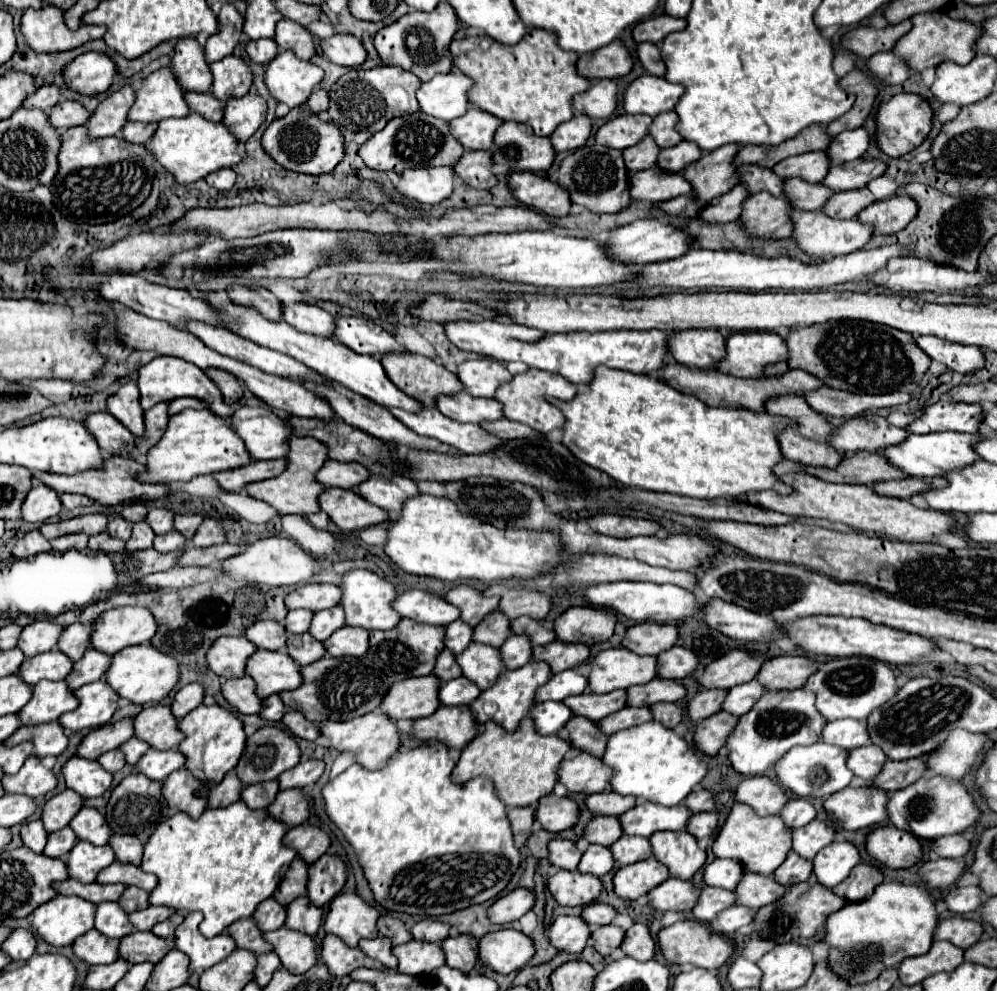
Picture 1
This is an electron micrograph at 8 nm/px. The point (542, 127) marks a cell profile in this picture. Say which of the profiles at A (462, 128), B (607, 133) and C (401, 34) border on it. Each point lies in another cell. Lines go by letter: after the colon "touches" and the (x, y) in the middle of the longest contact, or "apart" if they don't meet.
A: touches (488, 112)
B: apart
C: touches (451, 53)

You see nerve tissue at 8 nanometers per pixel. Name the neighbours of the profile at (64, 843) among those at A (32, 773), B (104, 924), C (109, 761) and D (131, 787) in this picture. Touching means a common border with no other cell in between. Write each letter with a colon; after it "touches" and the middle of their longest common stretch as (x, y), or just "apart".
A: apart
B: apart
C: apart
D: apart

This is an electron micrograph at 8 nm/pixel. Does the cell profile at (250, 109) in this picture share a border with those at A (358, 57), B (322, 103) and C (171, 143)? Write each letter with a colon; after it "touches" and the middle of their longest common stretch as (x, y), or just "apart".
A: apart
B: apart
C: touches (231, 131)

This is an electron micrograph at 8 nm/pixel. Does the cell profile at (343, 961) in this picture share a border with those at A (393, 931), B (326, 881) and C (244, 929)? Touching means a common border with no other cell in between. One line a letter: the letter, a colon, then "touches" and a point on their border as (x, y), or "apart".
A: apart
B: apart
C: apart

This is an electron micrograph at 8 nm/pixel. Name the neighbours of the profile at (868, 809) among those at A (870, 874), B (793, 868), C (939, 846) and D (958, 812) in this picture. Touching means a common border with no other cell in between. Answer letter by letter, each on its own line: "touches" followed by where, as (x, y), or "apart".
A: apart
B: apart
C: apart
D: touches (886, 807)

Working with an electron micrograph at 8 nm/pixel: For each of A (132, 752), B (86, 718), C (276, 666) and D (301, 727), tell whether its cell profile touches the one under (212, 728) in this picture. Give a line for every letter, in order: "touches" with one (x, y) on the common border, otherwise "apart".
A: apart
B: apart
C: apart
D: apart

